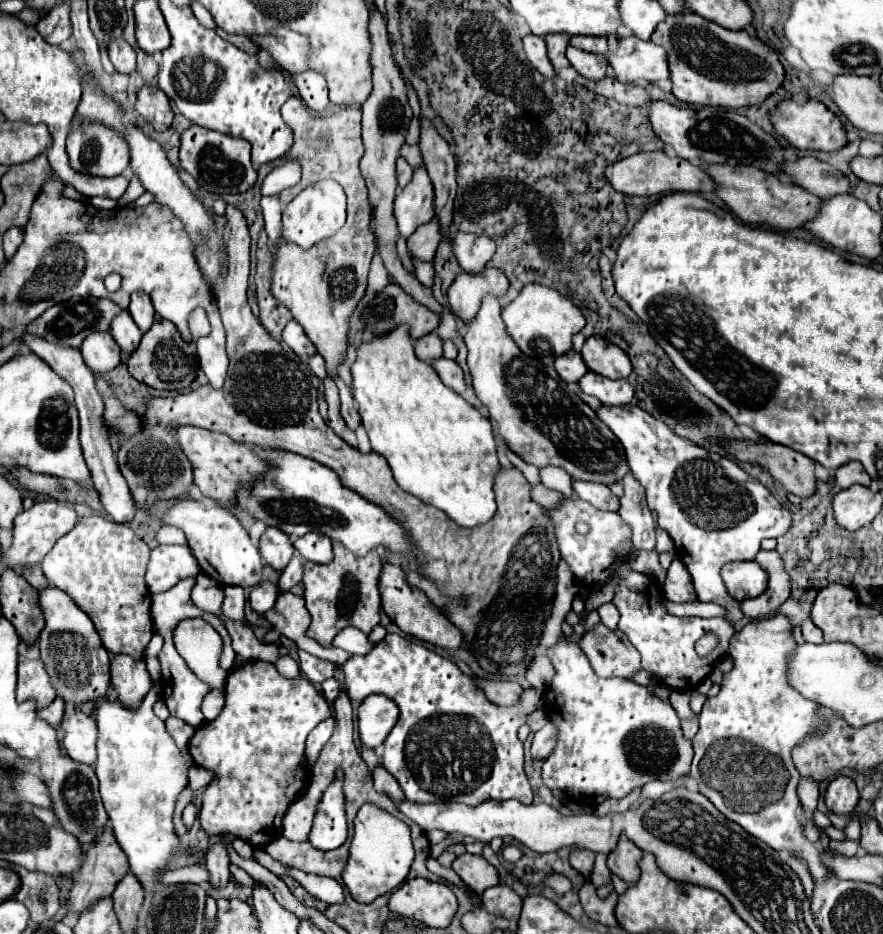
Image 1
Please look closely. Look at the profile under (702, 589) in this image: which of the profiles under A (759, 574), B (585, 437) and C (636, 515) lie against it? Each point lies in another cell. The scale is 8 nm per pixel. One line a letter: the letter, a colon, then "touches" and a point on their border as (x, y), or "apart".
A: touches (724, 582)
B: touches (616, 437)
C: touches (645, 496)

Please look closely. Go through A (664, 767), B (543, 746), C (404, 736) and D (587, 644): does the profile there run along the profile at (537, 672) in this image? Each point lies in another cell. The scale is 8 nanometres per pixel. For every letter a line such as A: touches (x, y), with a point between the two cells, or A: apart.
A: touches (552, 665)
B: apart
C: touches (538, 688)
D: apart

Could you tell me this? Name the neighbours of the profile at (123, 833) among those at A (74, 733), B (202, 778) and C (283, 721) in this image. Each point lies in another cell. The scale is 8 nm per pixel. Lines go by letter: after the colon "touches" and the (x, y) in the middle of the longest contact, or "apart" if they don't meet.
A: touches (96, 739)
B: touches (187, 775)
C: touches (191, 755)

